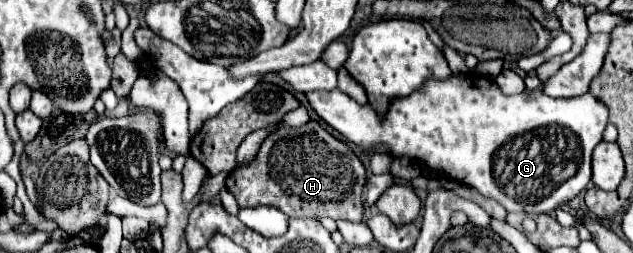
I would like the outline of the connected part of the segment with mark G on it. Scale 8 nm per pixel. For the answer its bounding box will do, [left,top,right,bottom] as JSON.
[305,73,609,213]

